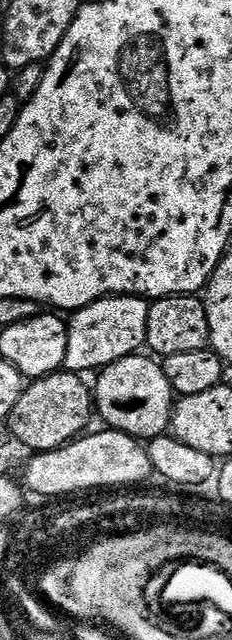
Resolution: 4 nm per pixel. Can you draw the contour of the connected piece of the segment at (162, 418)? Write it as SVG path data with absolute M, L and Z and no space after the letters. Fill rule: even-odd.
M143 355L126 356L98 373L99 381L94 381L93 384L94 411L97 413L98 419L100 416L107 423L104 425L108 429L134 436L140 442L149 442L153 437L164 435L170 429L171 414L175 411L177 397L175 391L169 386L169 378L165 378L162 363L150 355L147 355L148 357Z

